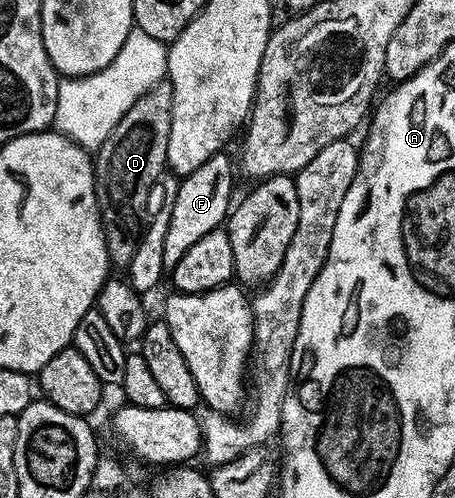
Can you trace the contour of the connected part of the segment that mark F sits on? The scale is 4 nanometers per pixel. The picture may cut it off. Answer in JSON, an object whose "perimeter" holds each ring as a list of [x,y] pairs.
{"perimeter":[[[217,154],[211,156],[206,162],[202,162],[202,166],[198,166],[198,170],[194,170],[186,177],[179,181],[180,189],[177,190],[176,196],[171,197],[172,213],[170,214],[170,226],[166,230],[166,250],[164,251],[164,267],[165,269],[174,269],[179,264],[179,260],[190,246],[193,246],[200,238],[205,238],[206,234],[219,229],[221,225],[227,221],[230,215],[230,209],[233,207],[232,200],[232,164],[234,168],[234,160],[225,154]]]}

